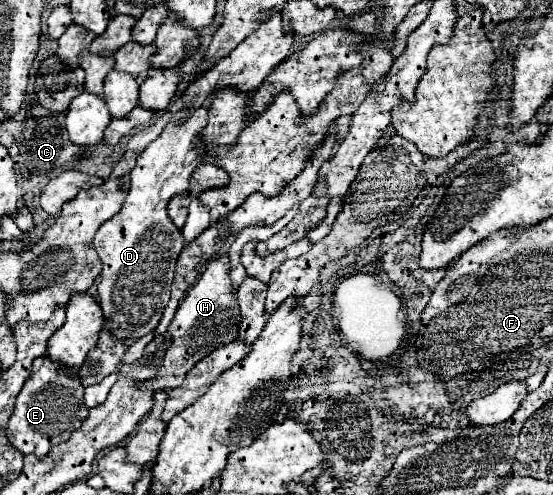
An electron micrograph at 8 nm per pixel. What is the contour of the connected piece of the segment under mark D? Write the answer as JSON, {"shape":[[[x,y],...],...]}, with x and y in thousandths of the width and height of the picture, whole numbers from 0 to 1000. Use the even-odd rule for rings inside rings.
{"shape":[[[373,214],[329,218],[315,230],[293,271],[250,315],[250,327],[235,347],[235,384],[221,424],[192,444],[174,469],[170,501],[188,533],[184,570],[177,574],[188,659],[177,695],[159,715],[188,715],[188,723],[159,723],[148,743],[184,743],[184,764],[210,747],[221,719],[246,687],[286,659],[289,634],[297,630],[297,618],[304,618],[315,533],[336,489],[329,469],[307,448],[300,416],[311,396],[329,392],[340,380],[344,352],[365,331],[373,303],[369,287],[362,287],[362,263],[373,255],[373,230]]]}

